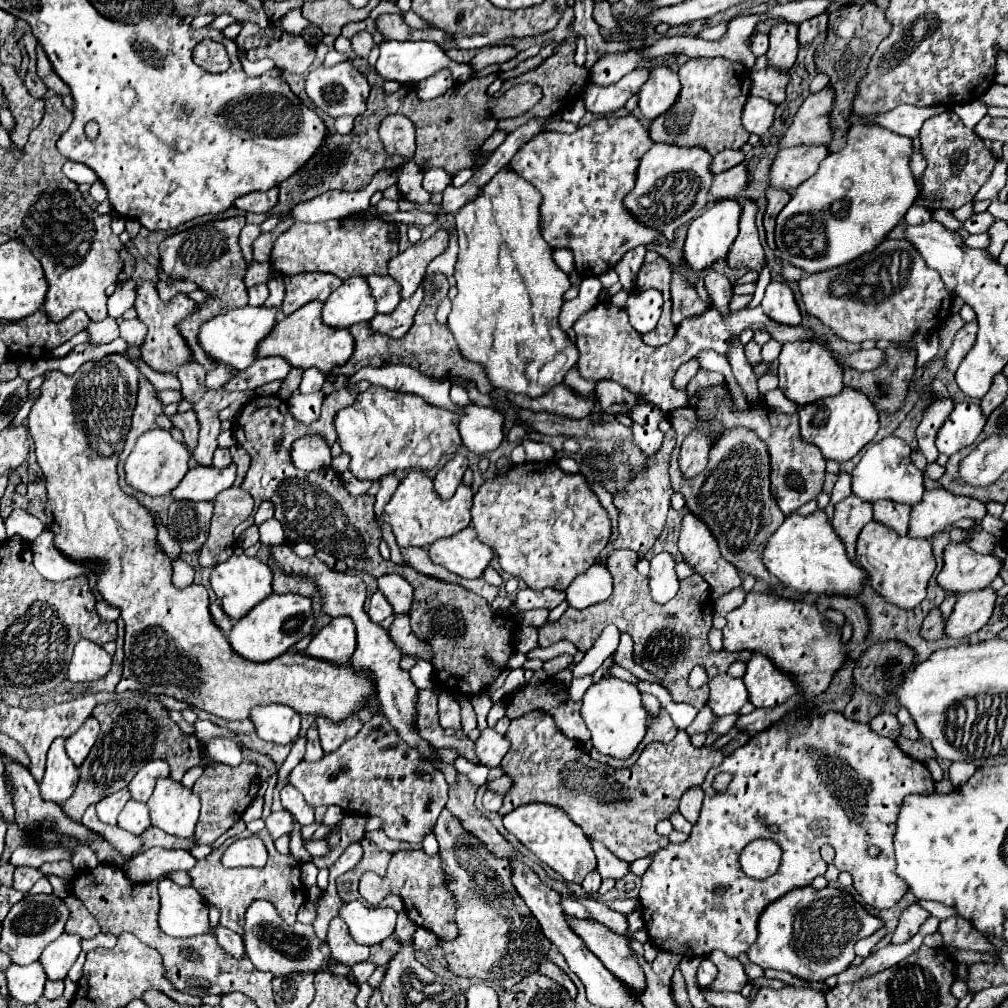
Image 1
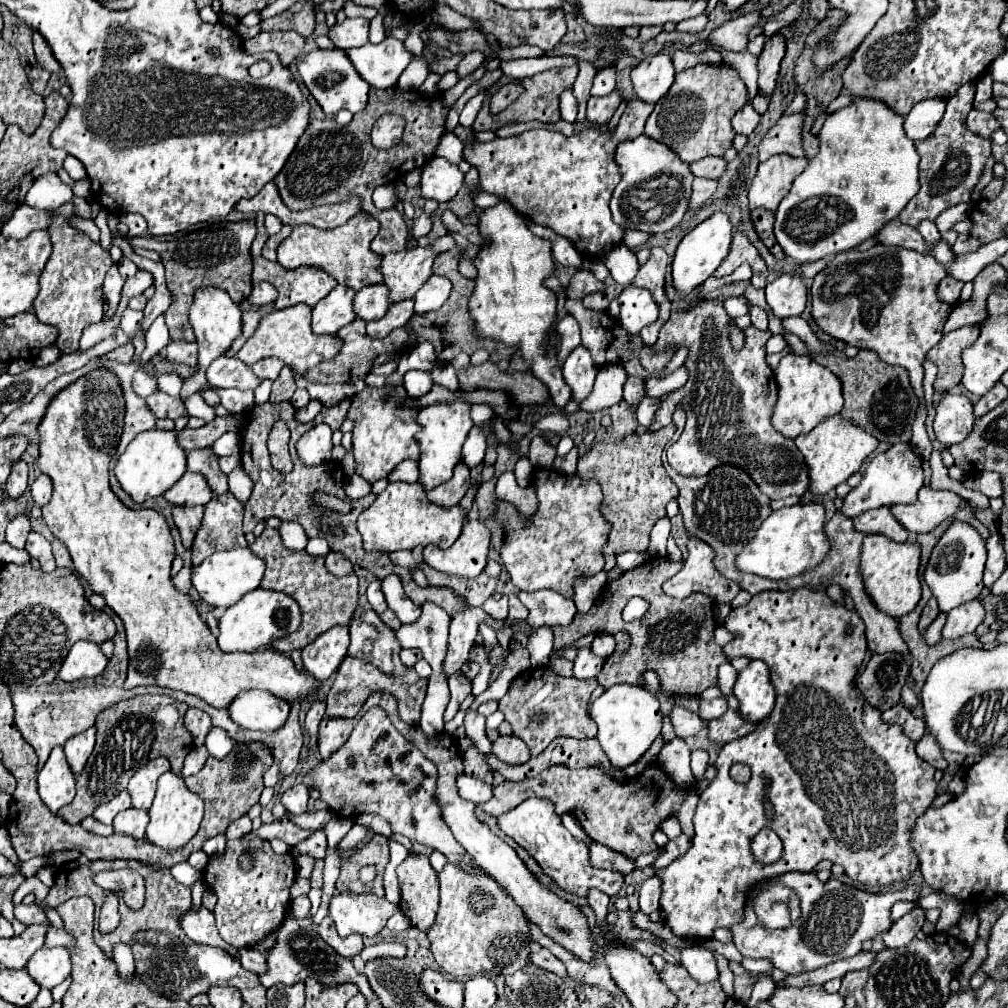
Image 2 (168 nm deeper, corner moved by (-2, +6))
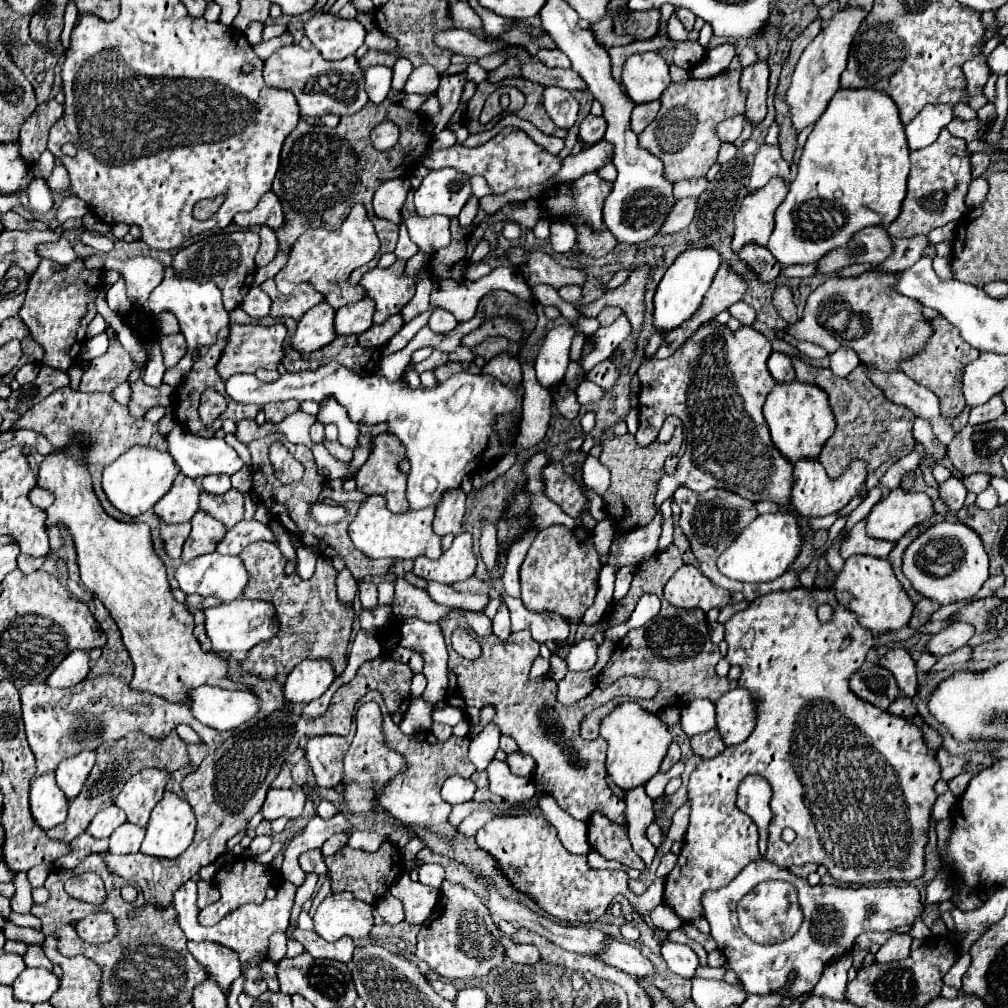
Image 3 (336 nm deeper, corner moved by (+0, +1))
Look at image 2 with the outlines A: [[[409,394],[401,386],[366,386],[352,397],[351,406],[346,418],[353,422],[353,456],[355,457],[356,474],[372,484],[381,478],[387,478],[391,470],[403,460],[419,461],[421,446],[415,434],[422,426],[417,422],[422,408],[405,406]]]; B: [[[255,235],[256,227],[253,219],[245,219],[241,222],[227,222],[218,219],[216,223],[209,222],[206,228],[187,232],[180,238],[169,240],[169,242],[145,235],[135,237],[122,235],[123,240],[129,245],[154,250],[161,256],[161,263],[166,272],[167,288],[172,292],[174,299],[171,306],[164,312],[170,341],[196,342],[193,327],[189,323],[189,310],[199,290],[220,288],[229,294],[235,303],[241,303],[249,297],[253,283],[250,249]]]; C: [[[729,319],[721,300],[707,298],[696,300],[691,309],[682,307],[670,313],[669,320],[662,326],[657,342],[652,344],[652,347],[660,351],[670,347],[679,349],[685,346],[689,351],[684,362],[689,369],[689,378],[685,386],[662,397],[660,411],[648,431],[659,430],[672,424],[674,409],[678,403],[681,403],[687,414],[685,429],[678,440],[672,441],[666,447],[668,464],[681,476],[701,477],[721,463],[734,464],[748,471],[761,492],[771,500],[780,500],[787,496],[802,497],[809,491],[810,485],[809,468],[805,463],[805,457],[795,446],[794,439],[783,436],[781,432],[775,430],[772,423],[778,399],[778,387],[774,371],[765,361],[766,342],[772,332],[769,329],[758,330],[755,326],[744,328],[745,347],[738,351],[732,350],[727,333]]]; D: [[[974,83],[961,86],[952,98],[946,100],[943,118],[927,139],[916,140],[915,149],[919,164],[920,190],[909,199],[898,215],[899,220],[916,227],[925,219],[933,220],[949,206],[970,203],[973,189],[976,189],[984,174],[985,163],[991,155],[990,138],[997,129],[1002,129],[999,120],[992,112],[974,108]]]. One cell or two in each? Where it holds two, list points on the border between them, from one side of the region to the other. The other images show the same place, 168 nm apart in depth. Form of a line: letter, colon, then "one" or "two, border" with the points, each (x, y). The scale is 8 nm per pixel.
A: one
B: one
C: one
D: two, border (973, 108), (966, 116), (966, 127), (972, 133), (977, 133), (989, 139)

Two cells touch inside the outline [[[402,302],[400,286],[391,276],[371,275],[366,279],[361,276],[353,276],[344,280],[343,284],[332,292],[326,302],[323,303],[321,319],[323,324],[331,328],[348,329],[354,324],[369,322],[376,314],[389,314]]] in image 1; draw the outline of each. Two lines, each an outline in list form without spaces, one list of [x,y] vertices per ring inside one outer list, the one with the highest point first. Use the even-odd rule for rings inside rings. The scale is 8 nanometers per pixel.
[[[377,274],[366,278],[371,296],[375,299],[376,314],[389,314],[402,302],[400,286],[391,276],[379,276]]]
[[[353,276],[332,292],[323,303],[321,319],[331,328],[348,329],[354,324],[369,322],[376,315],[375,299],[367,280]]]

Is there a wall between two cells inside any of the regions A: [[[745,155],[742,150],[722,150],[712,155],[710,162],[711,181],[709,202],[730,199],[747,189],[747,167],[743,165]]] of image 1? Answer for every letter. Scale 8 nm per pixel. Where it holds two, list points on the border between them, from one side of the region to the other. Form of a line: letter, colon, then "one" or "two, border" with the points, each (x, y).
A: two, border (742, 163), (728, 169), (714, 175)

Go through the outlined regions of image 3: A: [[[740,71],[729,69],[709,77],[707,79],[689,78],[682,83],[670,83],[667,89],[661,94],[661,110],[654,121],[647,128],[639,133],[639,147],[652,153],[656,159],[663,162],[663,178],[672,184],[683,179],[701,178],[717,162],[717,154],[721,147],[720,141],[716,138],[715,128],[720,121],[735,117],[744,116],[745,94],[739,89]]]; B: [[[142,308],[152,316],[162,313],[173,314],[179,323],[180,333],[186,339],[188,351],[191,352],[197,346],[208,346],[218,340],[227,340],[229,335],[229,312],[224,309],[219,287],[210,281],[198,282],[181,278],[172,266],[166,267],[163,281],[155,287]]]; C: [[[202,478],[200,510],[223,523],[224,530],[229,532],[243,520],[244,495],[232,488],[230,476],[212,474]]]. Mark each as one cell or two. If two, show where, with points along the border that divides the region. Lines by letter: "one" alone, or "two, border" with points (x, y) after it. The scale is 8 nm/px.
A: one
B: one
C: two, border (232, 488), (222, 494), (202, 493)

